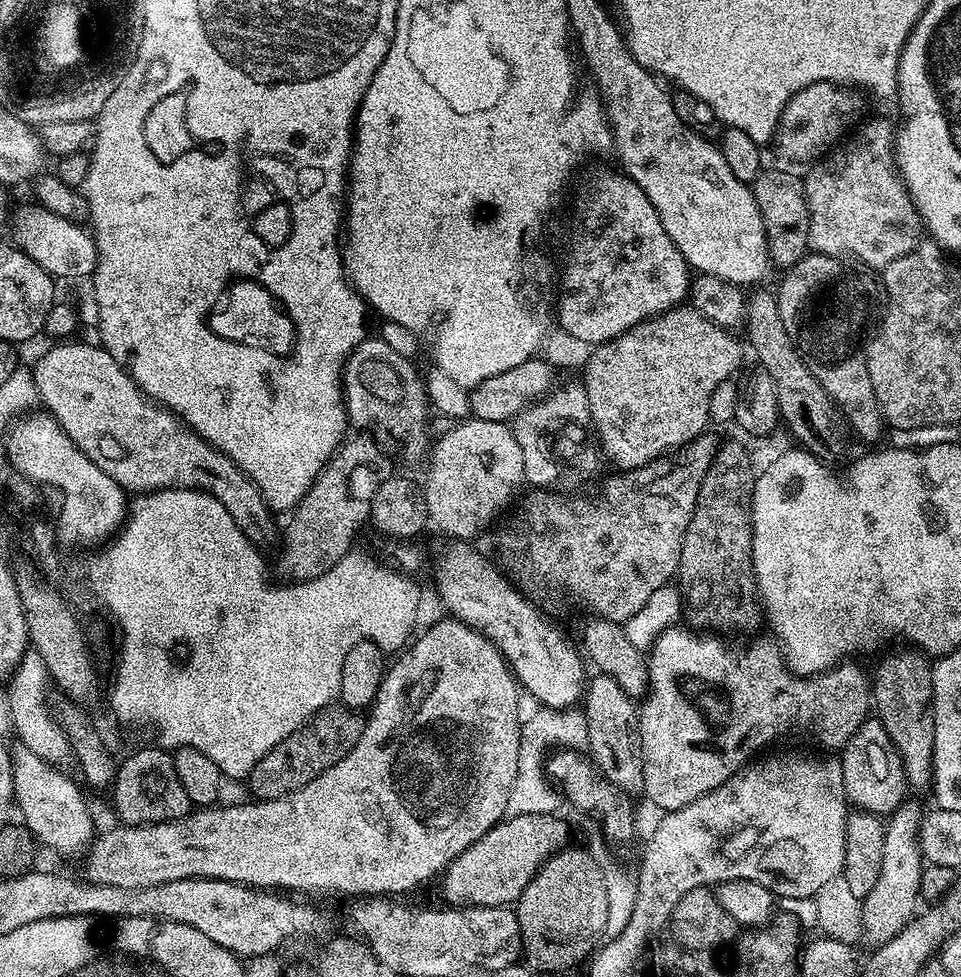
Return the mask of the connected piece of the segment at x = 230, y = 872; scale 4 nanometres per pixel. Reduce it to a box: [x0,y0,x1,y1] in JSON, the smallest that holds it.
[83,639,522,898]

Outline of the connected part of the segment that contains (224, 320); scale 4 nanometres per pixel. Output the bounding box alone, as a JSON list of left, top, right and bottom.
[206,279,294,356]

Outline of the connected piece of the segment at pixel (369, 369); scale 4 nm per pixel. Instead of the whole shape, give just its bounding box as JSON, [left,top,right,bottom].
[342,338,430,452]

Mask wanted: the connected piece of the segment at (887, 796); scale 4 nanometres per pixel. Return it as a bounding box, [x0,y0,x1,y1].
[838,718,906,814]

